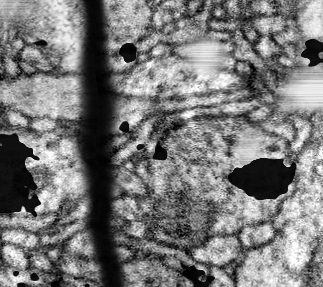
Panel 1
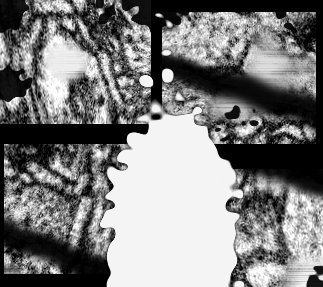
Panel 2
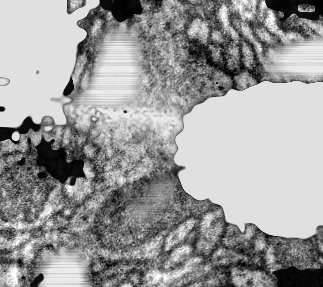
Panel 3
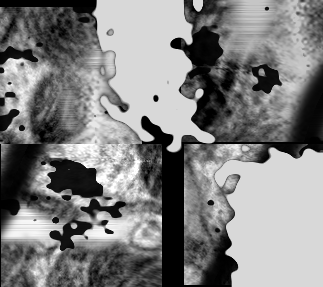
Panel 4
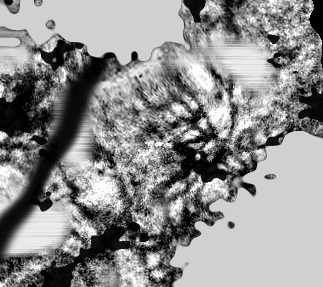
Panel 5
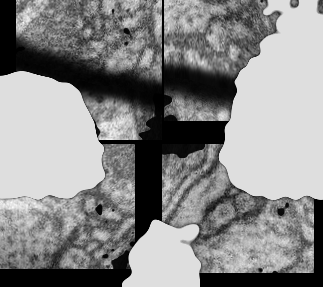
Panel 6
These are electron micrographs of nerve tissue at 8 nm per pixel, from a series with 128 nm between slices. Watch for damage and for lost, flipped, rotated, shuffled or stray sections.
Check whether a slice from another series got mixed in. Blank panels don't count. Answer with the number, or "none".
4

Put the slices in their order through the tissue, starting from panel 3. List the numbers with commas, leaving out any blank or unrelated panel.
3, 6, 5, 1, 2

